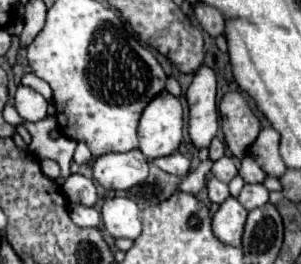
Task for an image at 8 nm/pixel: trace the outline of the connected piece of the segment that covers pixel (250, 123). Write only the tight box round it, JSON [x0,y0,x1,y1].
[220,92,260,158]

